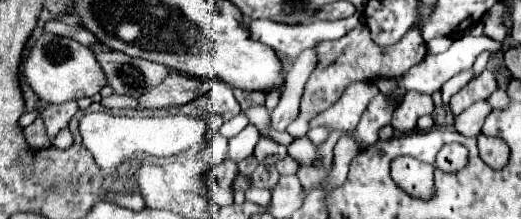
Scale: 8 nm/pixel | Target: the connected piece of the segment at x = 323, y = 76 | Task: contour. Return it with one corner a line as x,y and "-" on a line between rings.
419,25
407,31
403,39
391,47
375,45
369,37
367,27
355,27
335,41
319,41
313,49
317,51
317,67
311,71
309,81
305,85
299,117
287,129
295,137
303,137
309,131
307,127
309,119
313,119
317,113
325,111
331,103
335,103
347,85
357,83
357,81
401,79
405,71
409,71
413,65
419,65
427,55
427,43
421,37

